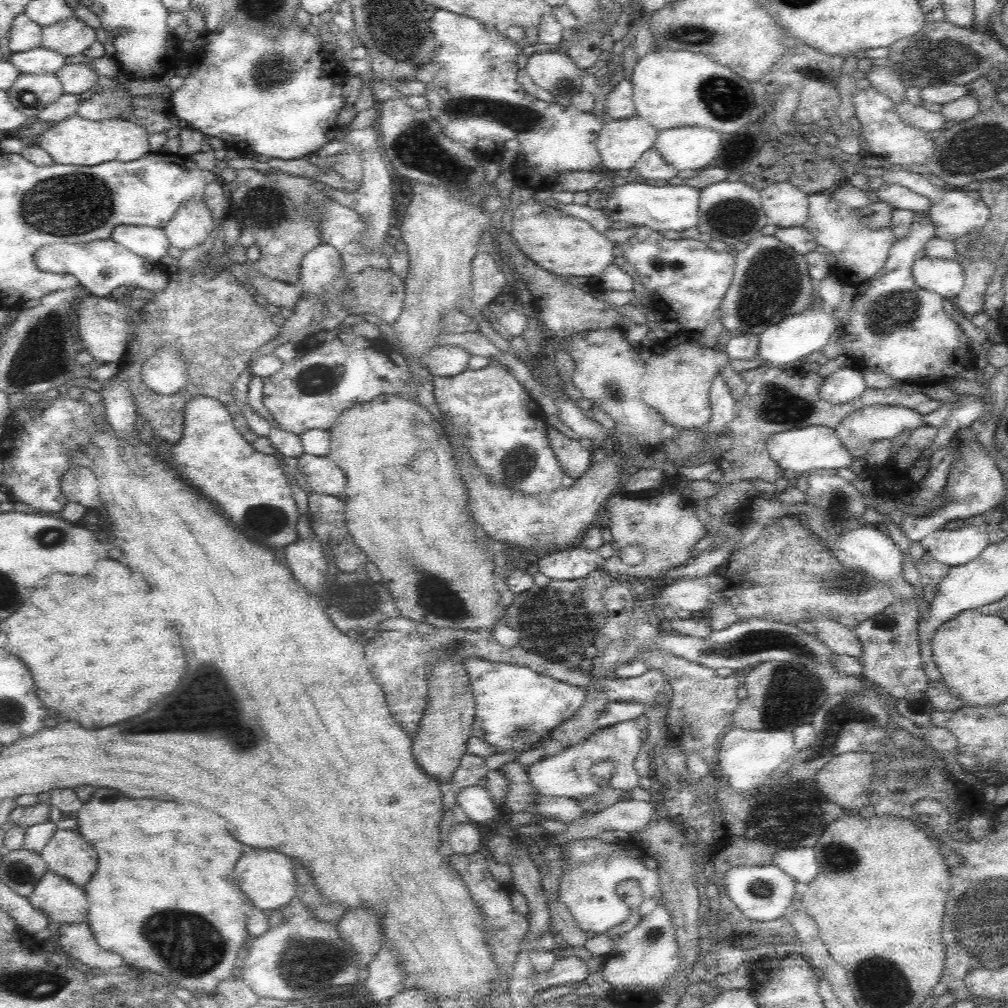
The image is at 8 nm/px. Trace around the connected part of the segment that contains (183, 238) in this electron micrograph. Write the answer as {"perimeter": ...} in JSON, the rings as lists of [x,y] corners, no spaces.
{"perimeter":[[[205,201],[184,202],[163,228],[169,244],[181,251],[197,249],[214,228],[217,214],[208,209]]]}

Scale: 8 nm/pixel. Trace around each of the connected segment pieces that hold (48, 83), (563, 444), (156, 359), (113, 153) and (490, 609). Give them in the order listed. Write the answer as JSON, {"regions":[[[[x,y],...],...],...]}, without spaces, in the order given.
{"regions":[[[[20,73],[7,90],[12,104],[33,120],[38,112],[50,106],[62,93],[62,83],[55,74]]],[[[548,423],[548,442],[558,460],[560,468],[568,477],[578,479],[586,470],[590,469],[592,449],[580,445],[580,440],[566,437],[560,430]]],[[[166,344],[144,362],[141,377],[144,384],[158,394],[176,394],[188,382],[187,366],[180,353]]],[[[72,116],[52,128],[46,128],[38,146],[52,156],[56,164],[94,166],[101,162],[130,162],[150,153],[146,130],[129,119],[108,118],[100,122]]],[[[381,395],[370,402],[352,406],[348,410],[342,411],[336,422],[329,428],[329,457],[334,465],[337,465],[346,475],[347,484],[344,490],[345,499],[345,520],[348,525],[353,542],[359,546],[362,552],[368,557],[368,561],[379,570],[382,575],[381,582],[386,585],[396,607],[397,616],[410,618],[416,623],[428,623],[433,627],[460,627],[463,629],[492,630],[494,625],[501,622],[500,616],[504,614],[505,607],[502,607],[501,595],[498,594],[494,584],[494,554],[488,550],[486,541],[478,535],[474,529],[474,520],[469,511],[469,491],[460,469],[460,461],[456,459],[453,446],[449,441],[449,436],[432,414],[416,400],[400,398],[396,395]]]]}

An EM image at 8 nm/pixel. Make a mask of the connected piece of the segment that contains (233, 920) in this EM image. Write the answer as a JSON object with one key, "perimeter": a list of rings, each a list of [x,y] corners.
{"perimeter":[[[98,788],[94,794],[92,794],[92,798],[78,810],[78,831],[80,834],[86,839],[90,840],[90,844],[94,846],[94,850],[98,852],[98,870],[94,872],[94,876],[90,878],[90,882],[86,882],[84,886],[84,890],[86,891],[86,896],[88,899],[88,918],[86,918],[87,923],[90,925],[91,931],[94,934],[96,939],[96,943],[103,949],[109,950],[111,953],[118,954],[123,958],[125,965],[129,964],[134,966],[134,968],[146,968],[149,974],[154,974],[154,972],[158,972],[158,974],[162,974],[162,976],[166,976],[166,978],[170,978],[170,980],[174,980],[178,986],[182,986],[182,988],[188,988],[188,990],[192,990],[192,992],[198,992],[198,990],[202,990],[202,992],[214,992],[216,988],[218,988],[218,984],[222,984],[224,980],[228,980],[228,978],[232,977],[233,970],[235,967],[239,966],[238,953],[241,948],[245,948],[247,946],[242,946],[246,940],[248,942],[251,941],[251,937],[247,931],[247,920],[248,914],[250,910],[254,907],[251,904],[251,900],[248,900],[244,894],[242,894],[242,890],[236,886],[236,880],[232,878],[232,870],[234,870],[234,866],[236,866],[236,860],[242,856],[242,844],[238,844],[232,836],[230,836],[230,832],[226,830],[226,820],[220,816],[220,812],[218,810],[212,810],[212,808],[206,808],[204,804],[196,804],[196,802],[176,802],[176,800],[154,800],[154,798],[126,798],[126,796],[122,796],[118,790],[106,790],[106,788]]]}

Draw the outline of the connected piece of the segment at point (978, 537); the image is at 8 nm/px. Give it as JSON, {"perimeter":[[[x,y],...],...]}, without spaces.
{"perimeter":[[[986,522],[956,530],[942,528],[928,534],[920,543],[926,549],[926,555],[943,565],[962,566],[991,544],[989,532]]]}

